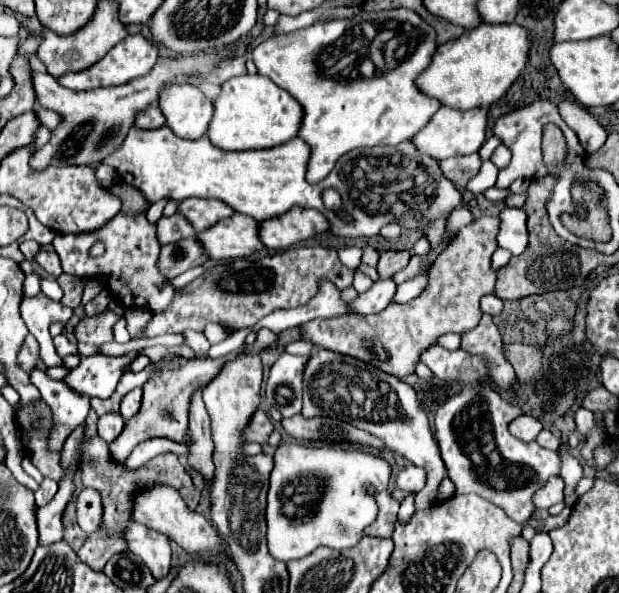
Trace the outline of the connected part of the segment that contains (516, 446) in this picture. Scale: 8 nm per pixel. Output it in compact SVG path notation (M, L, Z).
M432 346L422 352L420 360L434 372L436 378L462 382L462 392L450 396L436 412L436 440L446 474L456 486L456 494L474 492L500 506L514 522L526 524L536 512L532 502L534 492L552 476L560 476L560 452L540 448L536 442L522 442L510 434L508 424L522 416L522 410L506 402L492 386L482 384L490 382L490 366L484 356L472 356L464 350L450 352L442 346Z

